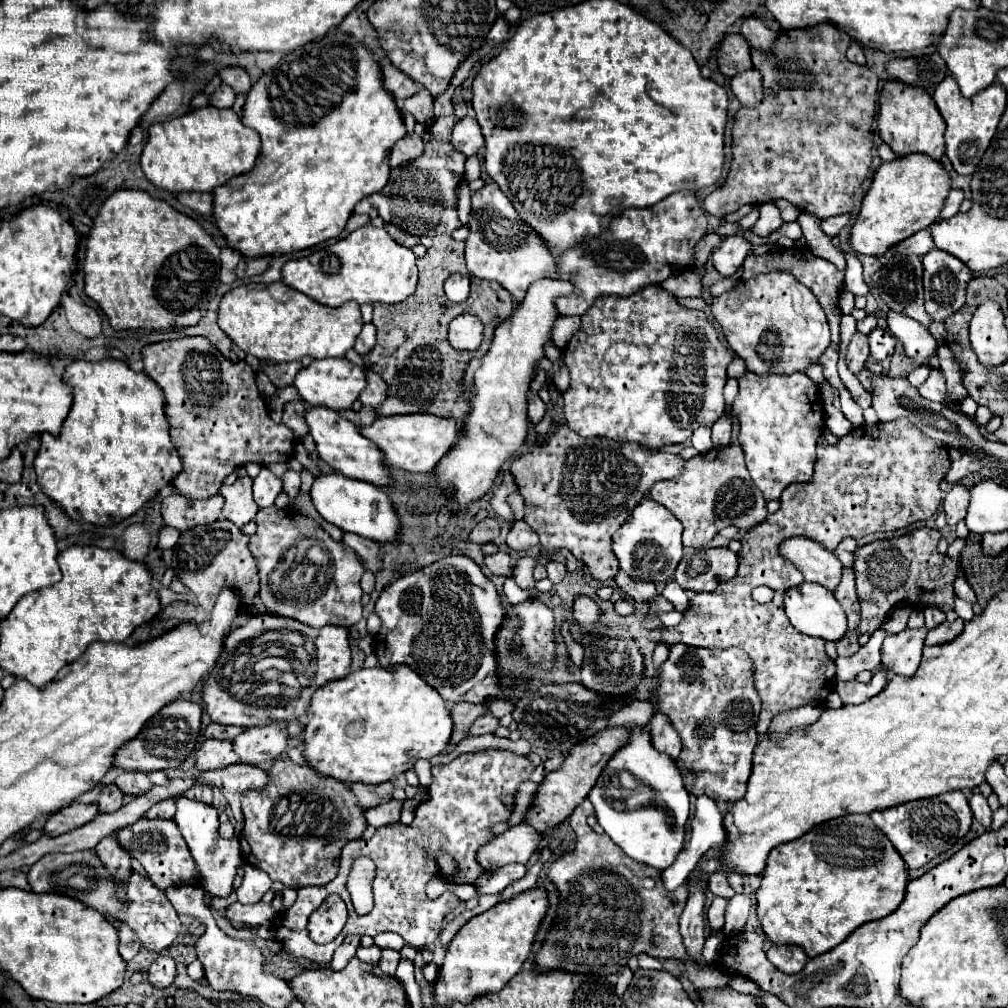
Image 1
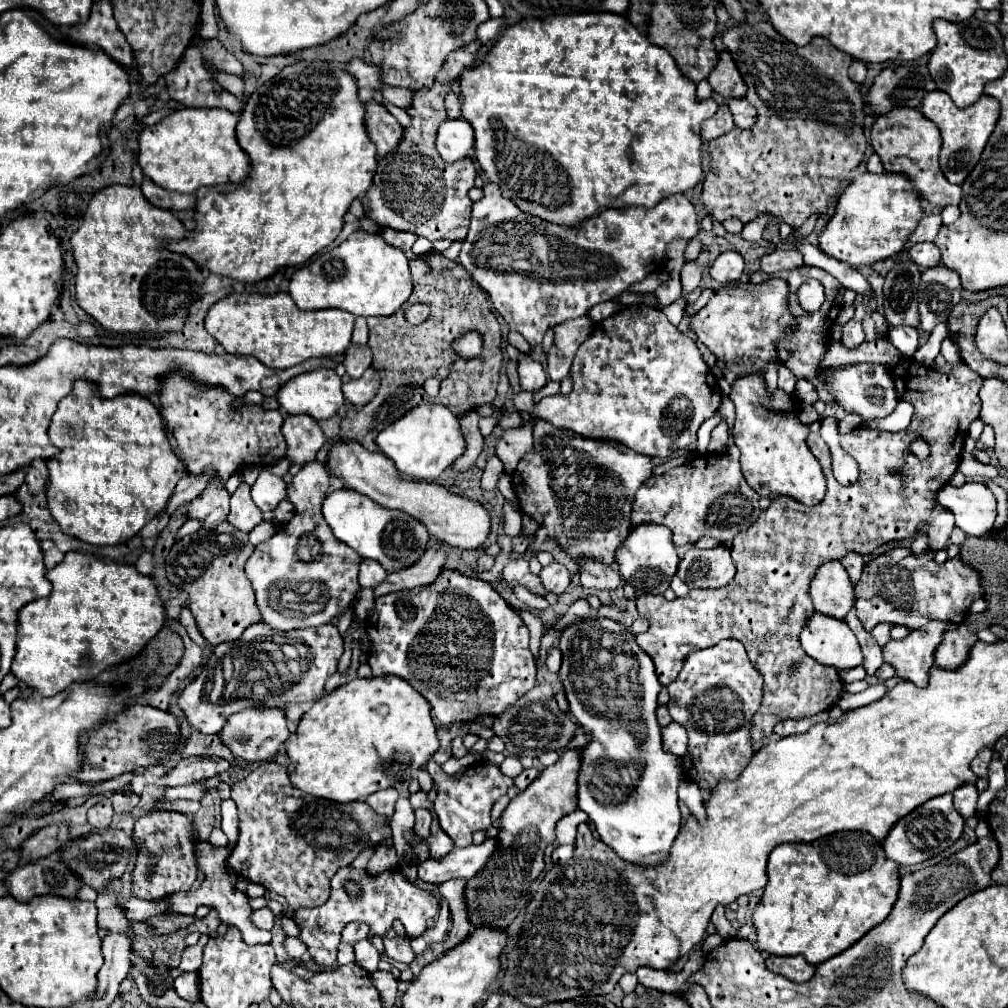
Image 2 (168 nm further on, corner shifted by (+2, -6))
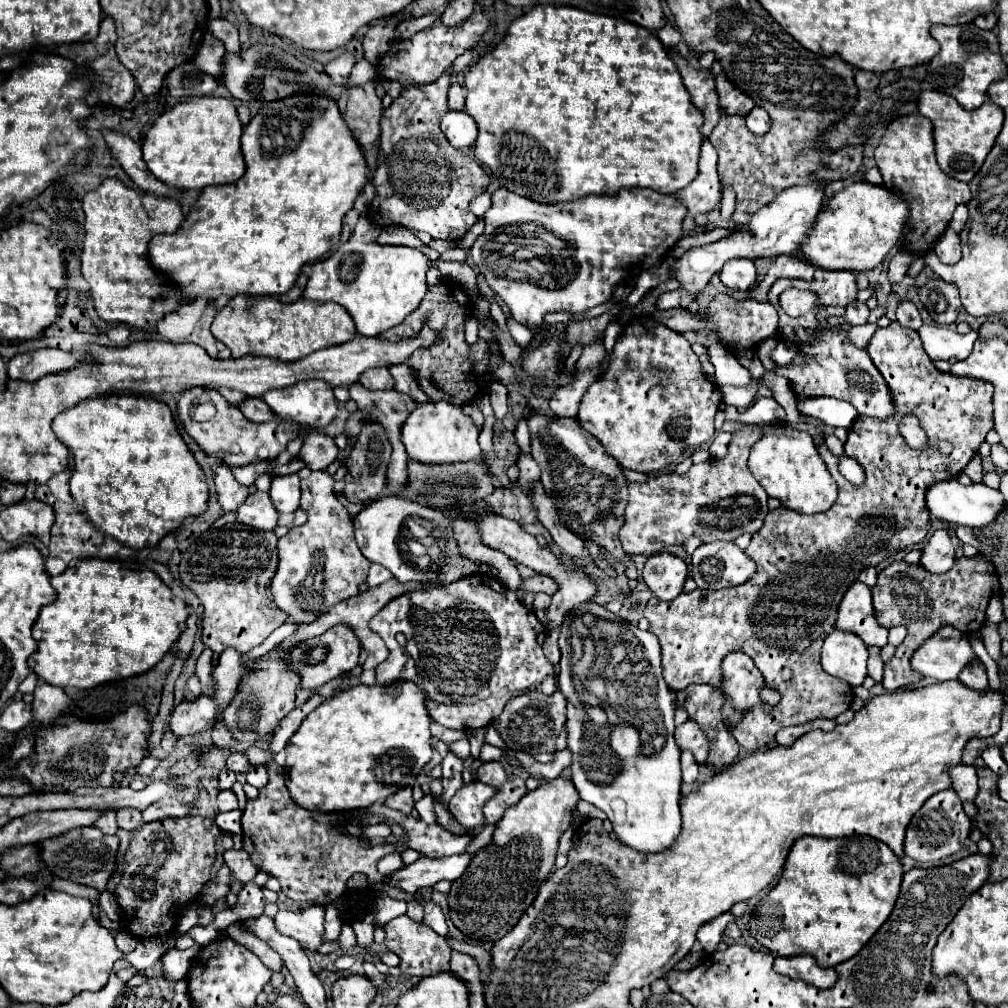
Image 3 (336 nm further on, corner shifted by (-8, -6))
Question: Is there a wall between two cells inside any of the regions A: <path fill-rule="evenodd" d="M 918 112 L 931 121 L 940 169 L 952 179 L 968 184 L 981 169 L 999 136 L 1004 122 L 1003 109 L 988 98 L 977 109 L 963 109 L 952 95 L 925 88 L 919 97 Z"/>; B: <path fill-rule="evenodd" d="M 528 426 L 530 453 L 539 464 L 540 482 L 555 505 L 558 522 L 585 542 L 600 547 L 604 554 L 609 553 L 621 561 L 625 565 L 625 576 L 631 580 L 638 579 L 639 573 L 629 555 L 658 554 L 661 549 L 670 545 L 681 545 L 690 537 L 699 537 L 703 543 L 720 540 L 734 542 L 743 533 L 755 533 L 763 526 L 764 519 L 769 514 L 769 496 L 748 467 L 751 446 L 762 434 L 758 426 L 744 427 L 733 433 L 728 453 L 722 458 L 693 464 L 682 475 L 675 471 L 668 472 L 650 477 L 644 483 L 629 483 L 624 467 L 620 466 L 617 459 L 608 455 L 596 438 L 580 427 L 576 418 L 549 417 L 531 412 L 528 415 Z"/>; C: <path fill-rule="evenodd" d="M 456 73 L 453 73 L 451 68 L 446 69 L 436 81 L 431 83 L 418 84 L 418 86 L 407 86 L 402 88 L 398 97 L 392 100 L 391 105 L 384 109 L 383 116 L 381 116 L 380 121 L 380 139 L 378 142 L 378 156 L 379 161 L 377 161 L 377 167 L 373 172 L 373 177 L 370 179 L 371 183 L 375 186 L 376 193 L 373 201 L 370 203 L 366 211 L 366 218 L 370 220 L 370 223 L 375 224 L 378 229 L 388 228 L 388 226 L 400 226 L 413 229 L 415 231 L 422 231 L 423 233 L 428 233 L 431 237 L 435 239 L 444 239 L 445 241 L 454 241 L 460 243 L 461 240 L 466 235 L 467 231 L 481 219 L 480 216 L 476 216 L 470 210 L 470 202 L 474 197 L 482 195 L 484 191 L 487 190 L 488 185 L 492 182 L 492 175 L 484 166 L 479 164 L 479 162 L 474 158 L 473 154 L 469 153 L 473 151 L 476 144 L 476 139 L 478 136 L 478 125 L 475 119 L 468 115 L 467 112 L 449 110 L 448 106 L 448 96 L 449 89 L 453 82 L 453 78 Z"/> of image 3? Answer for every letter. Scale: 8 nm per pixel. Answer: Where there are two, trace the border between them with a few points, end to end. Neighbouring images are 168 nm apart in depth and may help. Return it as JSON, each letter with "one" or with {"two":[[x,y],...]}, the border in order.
{"A":"one","B":{"two":[[628,482],[623,522],[618,530],[621,548],[628,555]]},"C":{"two":[[449,110],[440,120],[440,130],[454,148],[468,152]]}}

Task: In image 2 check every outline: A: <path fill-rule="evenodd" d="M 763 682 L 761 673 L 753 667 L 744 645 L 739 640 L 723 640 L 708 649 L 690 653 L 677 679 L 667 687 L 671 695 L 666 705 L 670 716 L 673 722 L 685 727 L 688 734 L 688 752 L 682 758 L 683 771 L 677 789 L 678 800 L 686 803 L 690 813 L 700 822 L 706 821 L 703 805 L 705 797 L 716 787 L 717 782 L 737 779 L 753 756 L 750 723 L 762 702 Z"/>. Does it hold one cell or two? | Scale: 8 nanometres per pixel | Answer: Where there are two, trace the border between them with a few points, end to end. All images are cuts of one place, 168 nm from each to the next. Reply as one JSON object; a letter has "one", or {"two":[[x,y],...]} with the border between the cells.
{"A":{"two":[[682,774],[691,779],[706,795]]}}

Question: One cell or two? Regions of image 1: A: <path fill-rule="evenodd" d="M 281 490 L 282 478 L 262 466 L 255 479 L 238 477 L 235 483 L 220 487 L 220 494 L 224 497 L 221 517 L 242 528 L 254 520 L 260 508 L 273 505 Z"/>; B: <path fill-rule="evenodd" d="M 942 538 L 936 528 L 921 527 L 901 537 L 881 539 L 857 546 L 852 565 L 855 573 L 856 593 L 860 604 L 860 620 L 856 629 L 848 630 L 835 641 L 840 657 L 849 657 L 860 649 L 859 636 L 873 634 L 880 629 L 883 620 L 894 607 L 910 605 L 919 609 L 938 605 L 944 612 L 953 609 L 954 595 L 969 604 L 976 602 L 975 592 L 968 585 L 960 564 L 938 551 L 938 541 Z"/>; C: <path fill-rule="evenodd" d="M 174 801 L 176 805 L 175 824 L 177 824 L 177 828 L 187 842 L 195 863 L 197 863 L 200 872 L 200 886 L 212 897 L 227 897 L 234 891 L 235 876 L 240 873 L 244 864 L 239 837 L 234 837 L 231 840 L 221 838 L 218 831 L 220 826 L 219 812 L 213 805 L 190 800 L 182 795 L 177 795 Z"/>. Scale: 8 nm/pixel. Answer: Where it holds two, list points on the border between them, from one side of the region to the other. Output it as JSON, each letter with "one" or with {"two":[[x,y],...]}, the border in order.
{"A":{"two":[[252,479],[251,495],[254,503],[259,508]]},"B":{"two":[[961,571],[953,579],[953,590],[956,594]]},"C":"one"}

